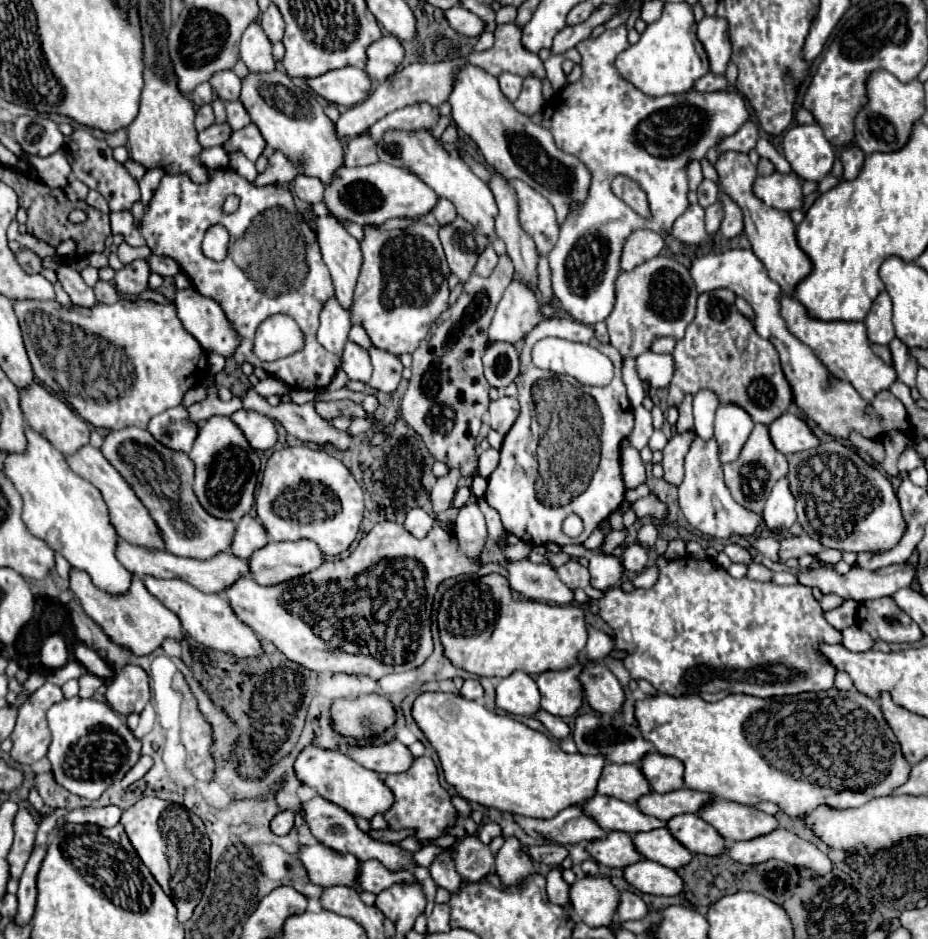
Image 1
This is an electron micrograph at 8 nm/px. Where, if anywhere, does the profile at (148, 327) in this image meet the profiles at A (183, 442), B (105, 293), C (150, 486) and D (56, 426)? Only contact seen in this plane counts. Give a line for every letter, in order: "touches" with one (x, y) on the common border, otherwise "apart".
A: touches (163, 411)
B: touches (107, 304)
C: touches (126, 427)
D: touches (64, 402)

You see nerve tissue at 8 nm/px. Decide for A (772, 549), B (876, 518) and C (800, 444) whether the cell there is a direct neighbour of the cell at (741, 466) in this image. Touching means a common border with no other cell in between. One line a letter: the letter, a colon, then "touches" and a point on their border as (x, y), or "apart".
A: apart
B: touches (787, 465)
C: touches (773, 443)

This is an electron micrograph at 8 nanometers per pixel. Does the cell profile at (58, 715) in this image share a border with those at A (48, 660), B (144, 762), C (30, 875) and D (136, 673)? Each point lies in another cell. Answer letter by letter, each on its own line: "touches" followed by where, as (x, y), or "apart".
A: apart
B: touches (130, 767)
C: apart
D: touches (113, 709)

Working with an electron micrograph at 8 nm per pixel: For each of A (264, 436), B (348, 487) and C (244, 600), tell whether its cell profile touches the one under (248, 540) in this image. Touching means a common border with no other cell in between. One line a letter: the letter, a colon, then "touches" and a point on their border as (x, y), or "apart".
A: apart
B: touches (263, 528)
C: apart

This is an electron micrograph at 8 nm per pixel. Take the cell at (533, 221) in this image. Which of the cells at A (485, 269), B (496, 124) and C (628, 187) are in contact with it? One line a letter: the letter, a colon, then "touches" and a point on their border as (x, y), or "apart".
A: apart
B: touches (541, 195)
C: apart

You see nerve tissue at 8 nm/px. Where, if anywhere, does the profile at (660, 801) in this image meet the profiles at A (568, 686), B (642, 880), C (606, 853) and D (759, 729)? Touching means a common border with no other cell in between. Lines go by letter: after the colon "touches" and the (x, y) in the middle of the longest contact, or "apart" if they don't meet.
A: apart
B: apart
C: apart
D: touches (698, 790)

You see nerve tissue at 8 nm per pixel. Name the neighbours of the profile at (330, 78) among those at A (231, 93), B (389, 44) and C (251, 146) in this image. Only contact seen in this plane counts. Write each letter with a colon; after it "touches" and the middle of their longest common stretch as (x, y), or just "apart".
A: apart
B: touches (368, 76)
C: apart

